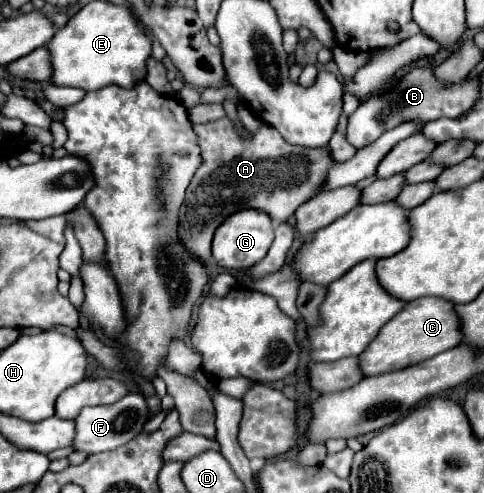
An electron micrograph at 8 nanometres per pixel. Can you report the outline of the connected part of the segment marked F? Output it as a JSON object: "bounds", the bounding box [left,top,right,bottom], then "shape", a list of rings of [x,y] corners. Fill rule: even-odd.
{"bounds":[72,393,148,455],"shape":[[[128,393],[126,397],[122,397],[120,401],[116,401],[112,405],[84,407],[80,411],[80,415],[74,419],[76,437],[72,441],[72,449],[88,453],[88,455],[118,449],[142,431],[146,419],[148,419],[148,405],[140,393]]]}

